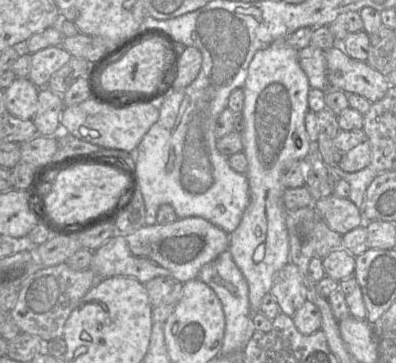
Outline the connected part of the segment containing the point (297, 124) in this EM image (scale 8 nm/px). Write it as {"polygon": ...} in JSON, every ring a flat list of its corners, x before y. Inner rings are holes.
{"polygon":[[286,39,255,53,243,87,245,128,241,132,248,160,250,202,240,224,229,235,229,251,248,283,251,319,260,311,263,297,271,291,275,275,290,262,282,175,292,162,303,161,314,149,305,127,310,89,298,61,298,50,287,44]]}

